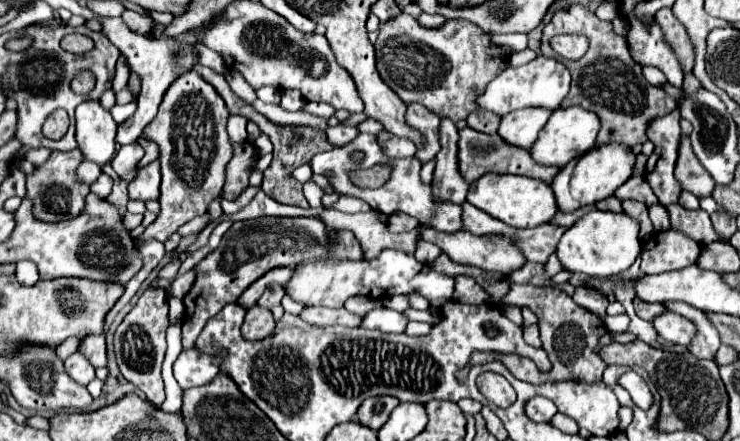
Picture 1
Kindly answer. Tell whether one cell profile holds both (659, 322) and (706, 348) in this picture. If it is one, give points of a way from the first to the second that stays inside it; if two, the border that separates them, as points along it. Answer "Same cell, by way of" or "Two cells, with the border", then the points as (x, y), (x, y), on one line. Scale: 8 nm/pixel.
Two cells, with the border (667, 310), (679, 313), (690, 319), (692, 323), (695, 323), (697, 334), (695, 334), (694, 340), (691, 340), (688, 348)

